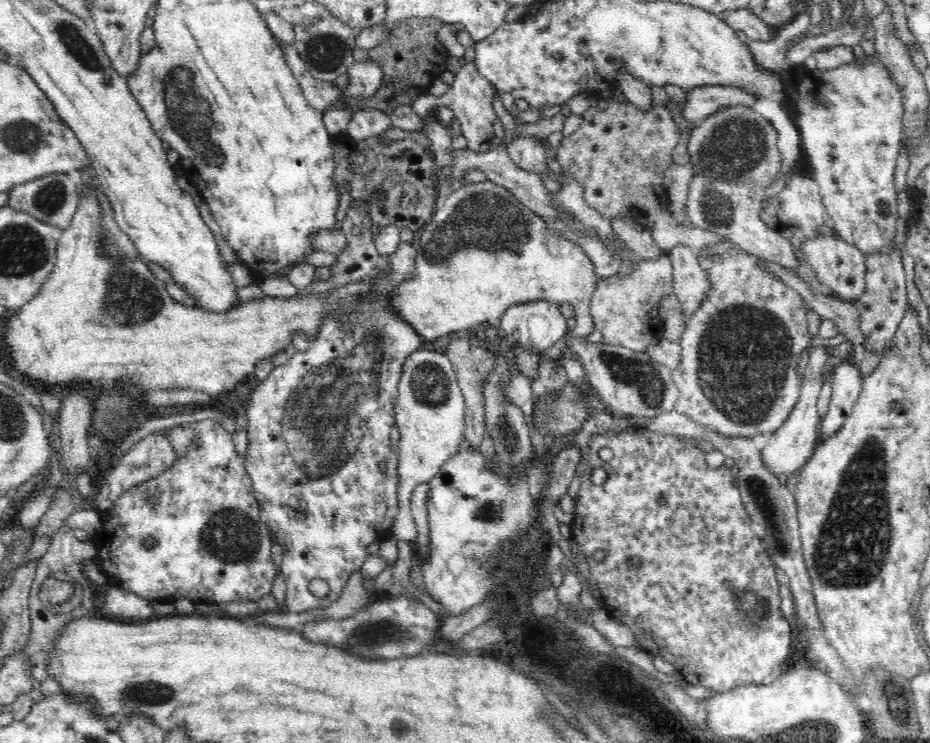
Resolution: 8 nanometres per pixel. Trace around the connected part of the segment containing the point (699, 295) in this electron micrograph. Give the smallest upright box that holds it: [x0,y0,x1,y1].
[667,244,710,320]

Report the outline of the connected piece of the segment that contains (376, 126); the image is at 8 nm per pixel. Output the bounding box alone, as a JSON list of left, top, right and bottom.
[347,109,390,142]

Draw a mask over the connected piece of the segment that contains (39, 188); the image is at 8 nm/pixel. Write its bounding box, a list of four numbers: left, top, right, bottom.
[7,174,81,231]

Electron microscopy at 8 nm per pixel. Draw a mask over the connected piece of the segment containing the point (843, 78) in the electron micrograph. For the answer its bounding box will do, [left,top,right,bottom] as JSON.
[796,52,905,257]

